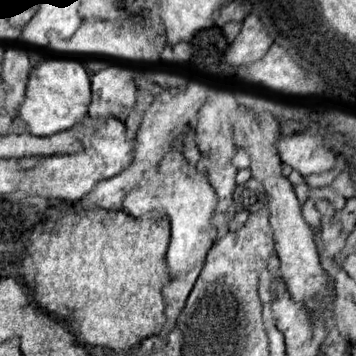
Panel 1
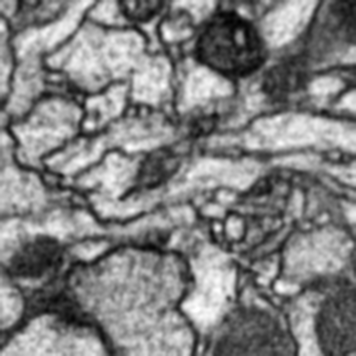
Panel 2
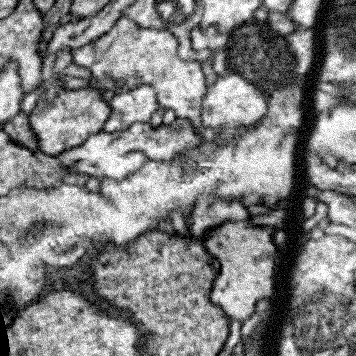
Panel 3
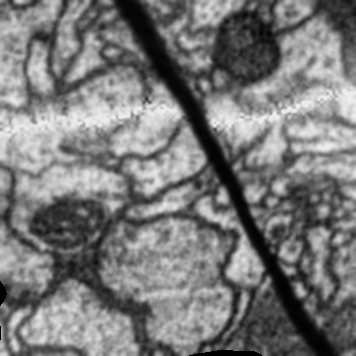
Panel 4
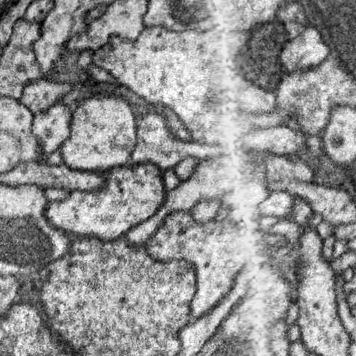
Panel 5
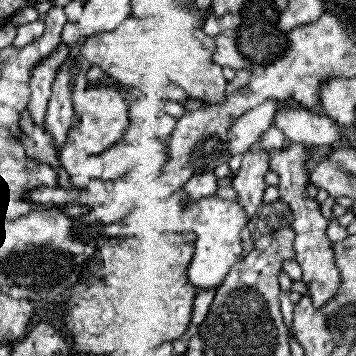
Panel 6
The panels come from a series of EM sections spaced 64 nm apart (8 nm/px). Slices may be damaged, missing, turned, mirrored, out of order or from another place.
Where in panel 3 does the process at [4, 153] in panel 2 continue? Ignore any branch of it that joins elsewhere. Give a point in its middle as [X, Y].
[9, 94]

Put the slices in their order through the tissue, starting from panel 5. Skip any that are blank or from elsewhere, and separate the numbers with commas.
5, 1, 6, 4, 3, 2

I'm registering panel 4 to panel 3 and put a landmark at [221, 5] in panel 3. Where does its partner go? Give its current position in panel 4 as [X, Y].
[215, 3]

